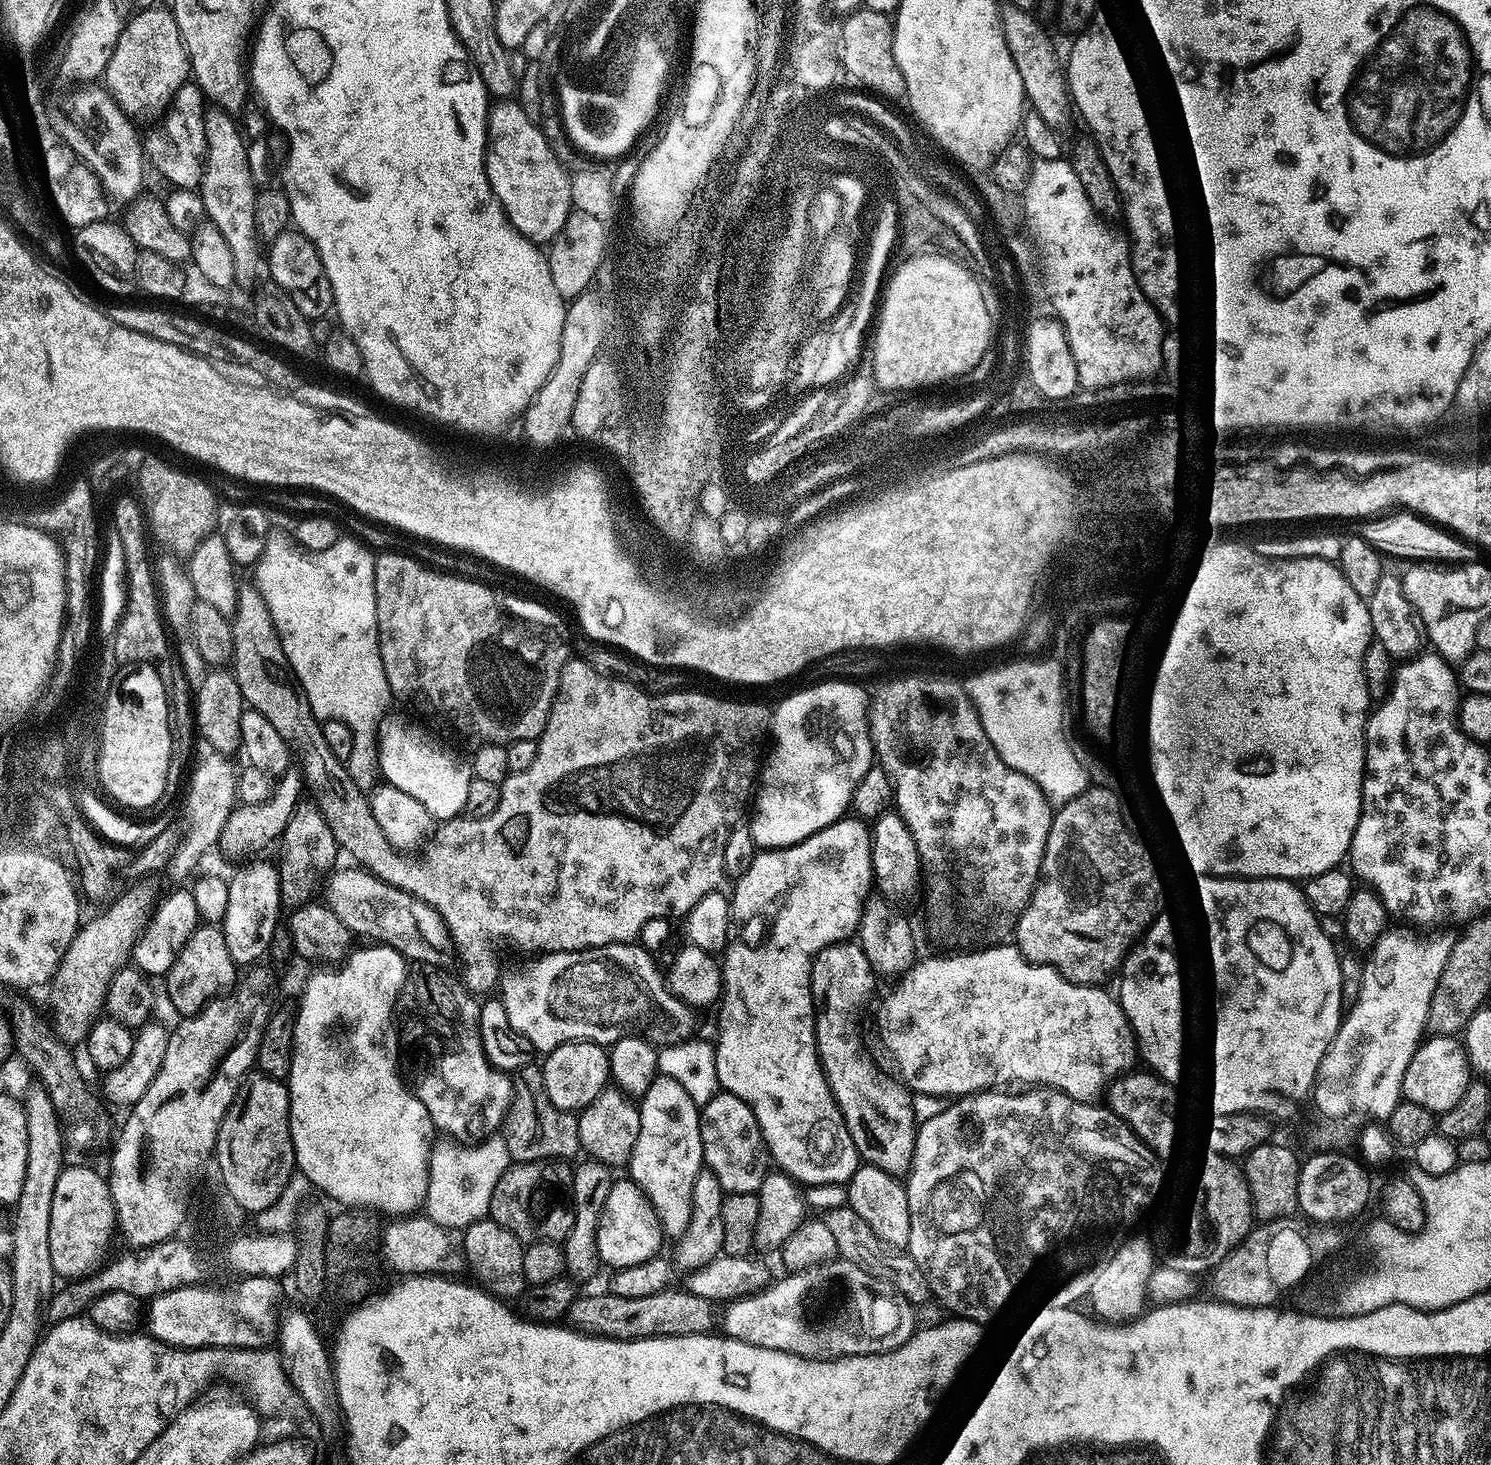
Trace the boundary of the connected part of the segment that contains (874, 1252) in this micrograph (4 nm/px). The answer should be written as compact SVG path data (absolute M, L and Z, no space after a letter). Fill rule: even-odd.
M847 1206L832 1208L828 1213L823 1213L822 1219L828 1232L834 1238L839 1259L849 1260L851 1264L861 1268L867 1276L872 1277L873 1281L892 1280L894 1286L892 1288L913 1305L922 1303L926 1298L929 1299L928 1283L922 1270L918 1270L914 1258L908 1255L903 1247L895 1248L891 1244L893 1242L891 1239L874 1234L858 1218L858 1214L854 1214L852 1208Z

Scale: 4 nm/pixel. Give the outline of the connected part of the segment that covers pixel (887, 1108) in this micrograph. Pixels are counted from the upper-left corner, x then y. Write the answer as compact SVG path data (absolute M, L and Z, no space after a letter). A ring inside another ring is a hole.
M845 942L826 946L812 959L812 1002L816 1005L816 1053L820 1055L820 1067L832 1091L832 1097L840 1107L847 1139L852 1139L859 1158L865 1164L878 1166L886 1174L897 1178L907 1177L912 1164L912 1144L916 1141L918 1120L912 1117L912 1100L909 1089L895 1075L880 1072L876 1060L864 1049L864 1036L860 1033L860 1011L872 992L874 973L866 962L859 943Z

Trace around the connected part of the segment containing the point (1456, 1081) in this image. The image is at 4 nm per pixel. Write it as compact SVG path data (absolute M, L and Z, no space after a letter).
M1433 1035L1421 1043L1414 1054L1404 1079L1404 1100L1421 1104L1434 1114L1449 1112L1462 1102L1468 1087L1474 1080L1474 1068L1465 1045L1451 1036Z

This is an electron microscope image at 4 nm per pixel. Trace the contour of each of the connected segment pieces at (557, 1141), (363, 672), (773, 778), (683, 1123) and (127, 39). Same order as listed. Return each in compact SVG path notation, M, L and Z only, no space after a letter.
M539 1067L521 1068L518 1075L510 1084L510 1108L514 1113L525 1112L532 1119L536 1132L507 1132L503 1133L504 1141L508 1143L508 1155L513 1161L527 1162L530 1160L545 1160L572 1156L578 1152L576 1139L577 1117L570 1112L563 1112L544 1093L544 1074Z
M269 531L265 548L254 565L254 587L264 599L266 610L280 635L282 650L290 662L296 681L302 686L317 720L344 722L352 732L353 749L346 762L347 779L361 790L372 790L378 784L376 749L380 721L385 719L388 704L393 703L392 691L386 682L376 625L376 595L374 594L373 549L359 538L341 538L326 550L312 552L301 545L296 536Z
M828 678L825 684L816 684L813 688L804 688L801 692L796 692L793 696L788 696L775 709L770 712L770 744L772 740L772 749L768 752L768 761L763 761L762 767L758 772L758 787L754 792L754 807L751 809L752 821L747 825L752 835L752 840L757 849L767 850L769 848L788 848L792 844L797 844L805 840L810 834L830 826L835 820L841 819L841 816L849 809L852 801L852 794L858 782L862 782L862 774L866 774L868 768L873 767L874 753L872 751L872 740L868 735L868 709L870 707L870 698L859 688L859 683L849 682L844 678Z
M658 1074L650 1082L646 1094L639 1097L638 1107L638 1142L634 1142L626 1172L652 1203L665 1237L678 1238L688 1223L694 1182L704 1164L697 1124L698 1104L674 1078Z
M145 7L137 11L125 24L122 34L118 38L118 46L114 46L114 54L110 54L110 62L106 66L102 77L103 87L112 93L112 101L126 113L133 121L158 121L168 112L172 100L185 83L190 80L192 62L188 58L188 51L182 42L182 34L178 30L178 22L172 17L167 7Z

